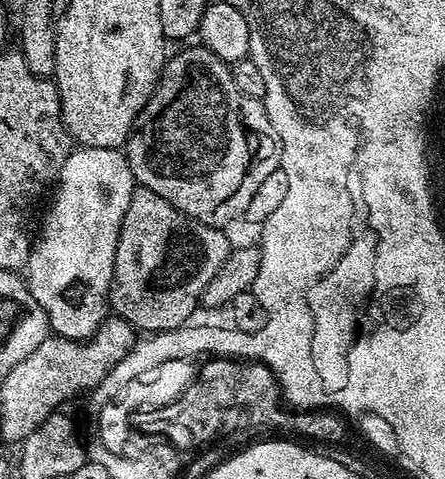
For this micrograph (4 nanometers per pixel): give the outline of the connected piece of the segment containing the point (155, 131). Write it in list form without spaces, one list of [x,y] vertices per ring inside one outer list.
[[[200,44],[179,51],[166,61],[157,87],[137,115],[133,133],[123,147],[138,187],[155,192],[158,198],[167,200],[175,211],[185,216],[217,210],[221,198],[225,198],[225,202],[229,202],[229,206],[225,206],[225,218],[228,219],[229,214],[245,202],[245,182],[257,182],[261,170],[269,170],[269,162],[273,162],[273,156],[278,152],[277,135],[269,123],[264,101],[239,96],[232,69]]]

